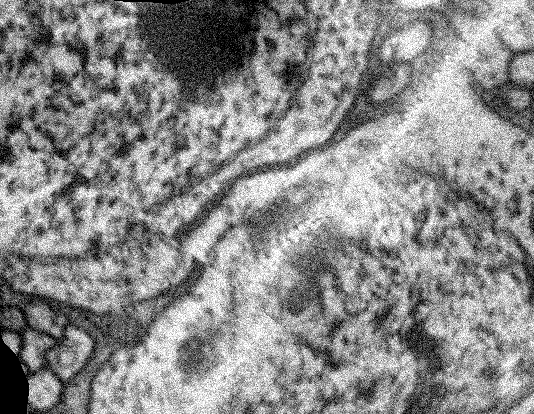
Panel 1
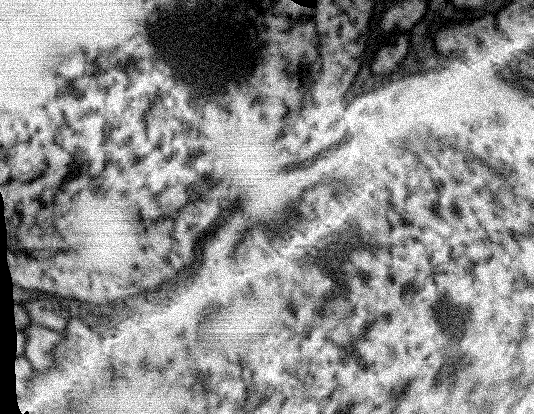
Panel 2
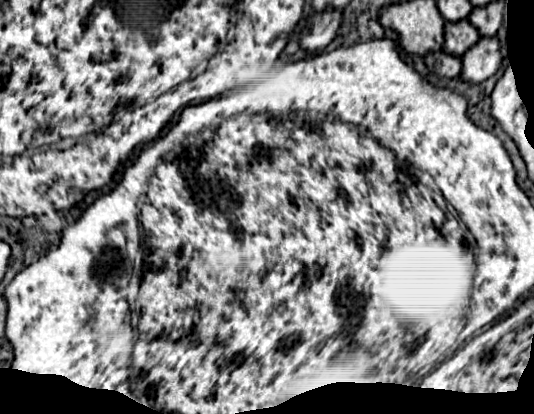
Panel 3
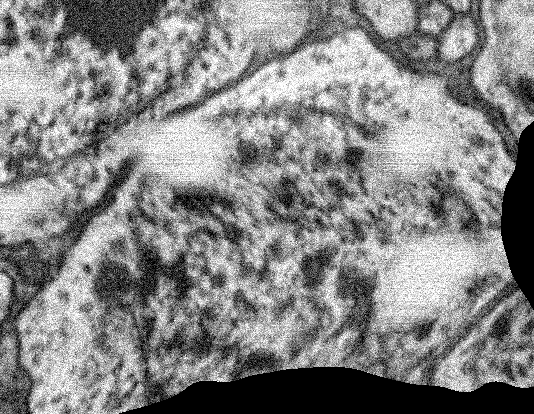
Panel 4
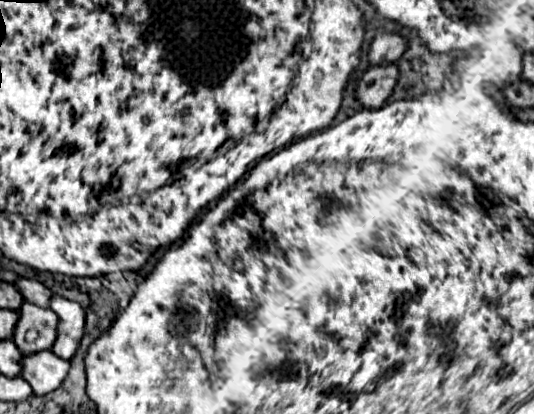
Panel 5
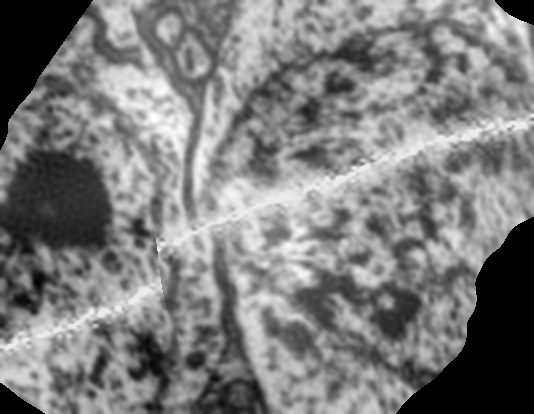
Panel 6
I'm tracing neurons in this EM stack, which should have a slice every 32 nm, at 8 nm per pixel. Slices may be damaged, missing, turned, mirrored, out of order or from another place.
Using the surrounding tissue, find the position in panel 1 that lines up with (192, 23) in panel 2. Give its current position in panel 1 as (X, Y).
(183, 17)

